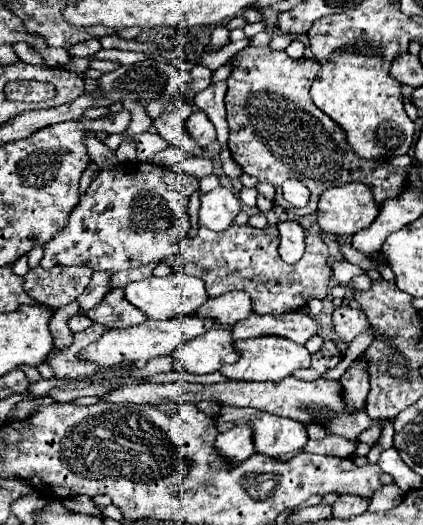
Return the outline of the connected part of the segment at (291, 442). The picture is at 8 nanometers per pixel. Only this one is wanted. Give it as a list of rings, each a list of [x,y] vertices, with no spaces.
[[[222,406],[216,420],[226,420],[236,426],[250,426],[254,450],[266,456],[296,452],[308,442],[304,424],[284,420],[280,416],[268,416],[268,412],[256,412],[254,408]]]

